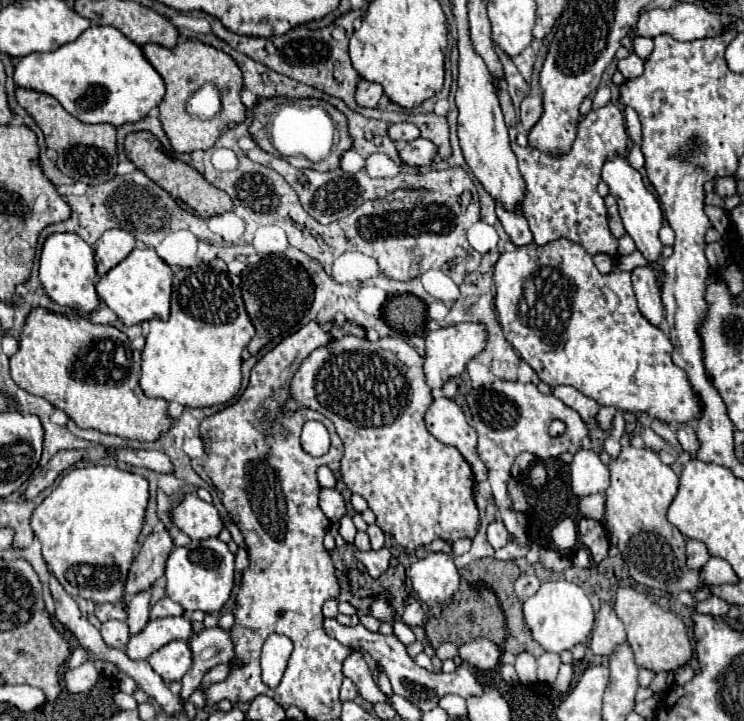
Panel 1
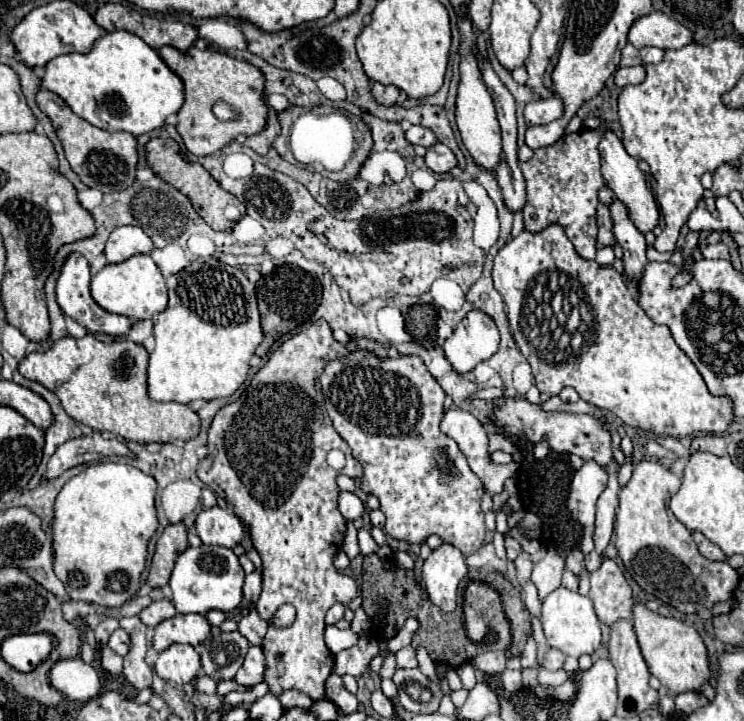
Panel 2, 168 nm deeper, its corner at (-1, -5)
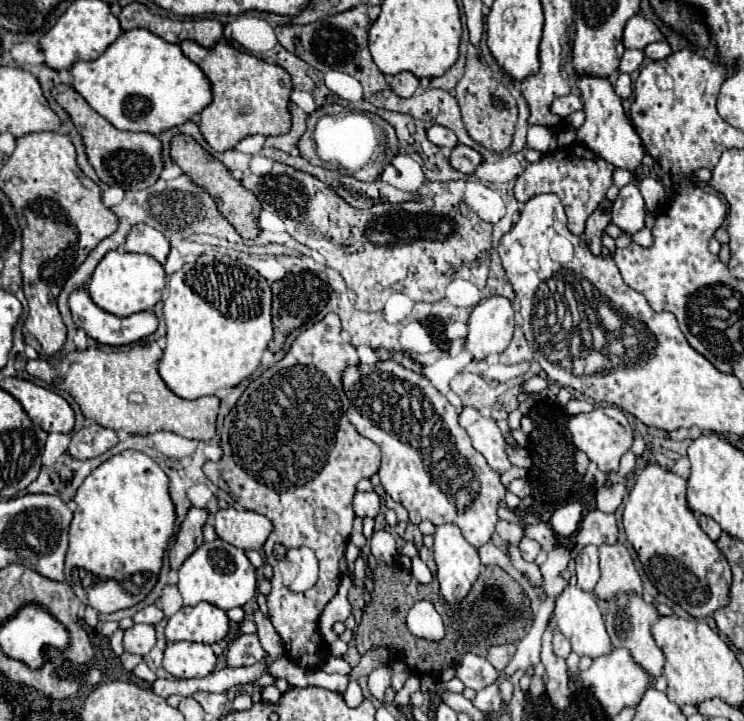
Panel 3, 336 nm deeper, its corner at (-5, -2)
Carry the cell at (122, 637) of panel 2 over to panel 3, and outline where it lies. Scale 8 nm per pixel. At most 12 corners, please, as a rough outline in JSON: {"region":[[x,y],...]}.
{"region":[[152,625],[124,631],[124,649],[148,655],[156,645]]}

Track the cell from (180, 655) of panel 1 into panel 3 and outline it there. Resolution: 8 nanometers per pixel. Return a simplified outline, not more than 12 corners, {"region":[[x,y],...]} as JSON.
{"region":[[176,641],[164,669],[178,679],[206,677],[216,667],[210,645]]}

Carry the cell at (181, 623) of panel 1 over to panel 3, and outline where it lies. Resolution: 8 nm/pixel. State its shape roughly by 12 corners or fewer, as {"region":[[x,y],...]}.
{"region":[[198,603],[168,619],[166,639],[216,643],[226,611]]}

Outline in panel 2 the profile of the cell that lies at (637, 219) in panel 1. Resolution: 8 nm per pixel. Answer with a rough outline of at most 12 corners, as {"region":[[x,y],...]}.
{"region":[[612,130],[598,150],[602,178],[642,234],[660,212],[644,174]]}

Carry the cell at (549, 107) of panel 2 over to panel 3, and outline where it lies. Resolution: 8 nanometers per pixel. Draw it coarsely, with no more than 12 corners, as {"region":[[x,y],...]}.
{"region":[[570,93],[552,103],[552,111],[568,117],[582,109],[578,95]]}

